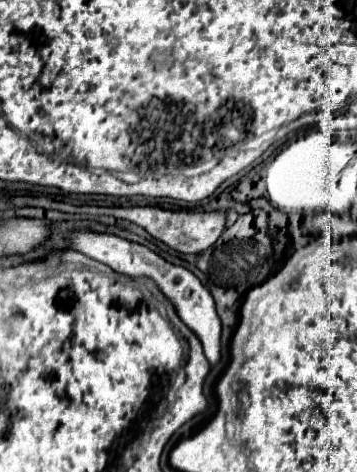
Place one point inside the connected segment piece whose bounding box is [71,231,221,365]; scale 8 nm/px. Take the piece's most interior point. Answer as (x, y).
(194, 305)

